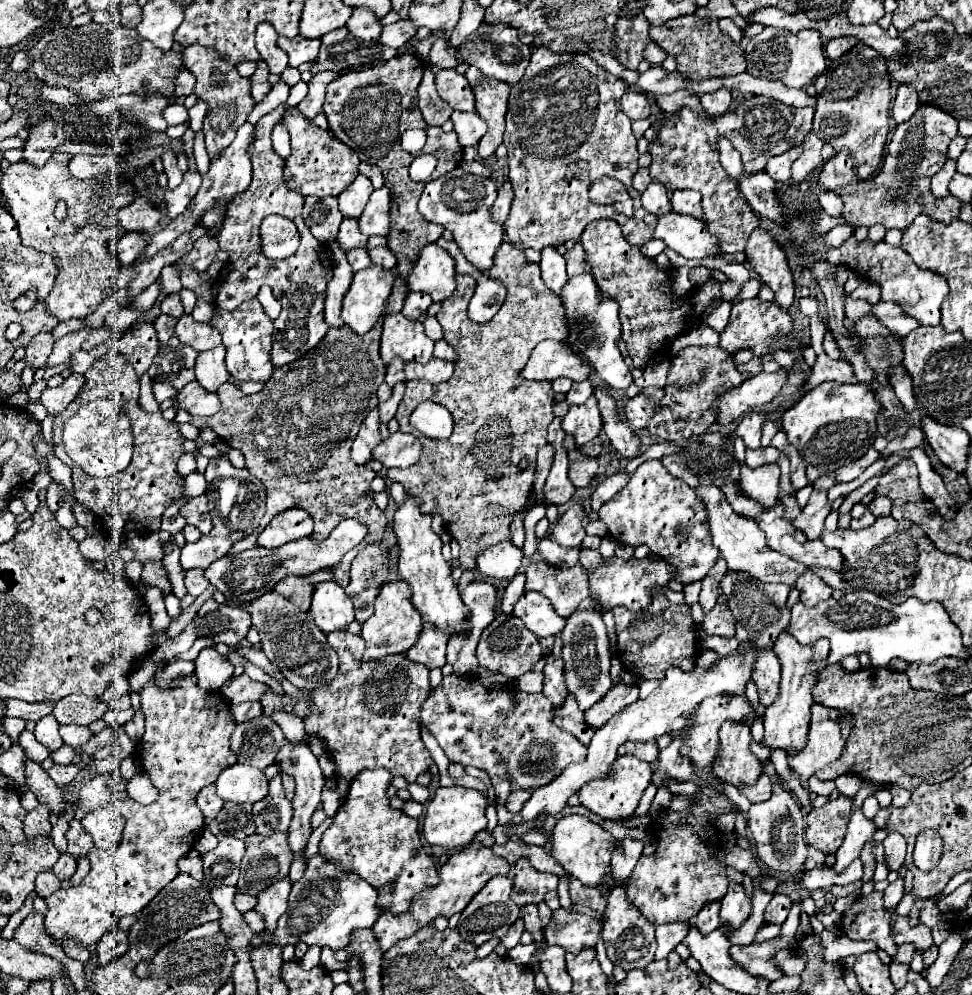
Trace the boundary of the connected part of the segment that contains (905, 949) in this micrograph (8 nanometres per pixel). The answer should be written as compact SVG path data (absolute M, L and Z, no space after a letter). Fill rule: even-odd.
M900 945L900 947L898 947L898 953L896 953L896 957L894 957L894 961L896 961L896 963L900 961L900 963L906 963L906 965L908 965L908 963L912 961L912 955L914 955L916 951L918 951L916 945Z

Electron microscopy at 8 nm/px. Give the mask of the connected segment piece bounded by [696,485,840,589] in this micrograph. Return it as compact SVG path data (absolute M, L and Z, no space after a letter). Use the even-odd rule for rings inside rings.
M700 485L700 487L696 489L696 495L698 495L698 499L702 499L702 503L706 505L712 539L714 539L716 547L720 549L720 555L726 559L730 571L746 573L746 575L750 575L752 579L762 581L762 583L786 583L786 585L790 585L790 587L796 585L796 579L798 579L804 571L814 571L814 573L816 573L818 577L822 577L830 587L840 589L840 575L838 575L836 571L830 571L830 569L826 569L826 567L806 567L806 565L796 563L796 561L792 561L790 557L784 557L784 555L780 555L778 551L770 549L768 543L766 543L766 535L764 535L764 531L758 527L758 523L752 521L752 519L744 519L744 517L736 515L736 513L732 511L732 507L728 505L728 501L724 499L722 491L716 489L714 485L710 485L710 487L702 487L702 485Z

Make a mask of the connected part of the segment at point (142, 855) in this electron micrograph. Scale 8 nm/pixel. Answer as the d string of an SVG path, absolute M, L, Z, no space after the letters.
M152 675L142 687L140 695L142 695L142 711L146 715L146 731L142 737L146 741L142 741L140 745L140 763L148 773L152 785L158 787L160 795L152 805L132 803L132 799L120 801L122 817L126 819L124 839L120 847L116 847L116 851L104 851L94 845L94 851L88 855L92 869L88 871L84 881L78 887L60 889L50 897L46 897L46 905L48 905L46 931L60 943L64 943L66 935L80 941L84 947L98 943L100 937L112 931L114 925L124 915L140 913L146 907L146 903L152 897L156 897L156 891L162 891L180 873L178 859L192 849L196 837L202 835L204 831L204 815L196 807L198 791L214 783L226 767L236 763L236 755L230 749L230 735L236 729L236 721L230 711L230 703L222 693L200 689L196 683L196 675L188 675L186 679L178 677L174 683L162 689L154 683L154 675Z

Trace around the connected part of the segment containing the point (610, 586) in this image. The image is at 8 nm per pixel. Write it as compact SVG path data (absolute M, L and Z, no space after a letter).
M580 547L580 563L588 569L590 595L594 595L602 603L600 611L610 611L616 605L624 605L626 609L644 609L652 601L654 589L668 587L670 579L676 575L676 569L672 565L668 565L666 559L662 559L662 557L658 557L656 561L652 561L650 557L646 557L646 559L632 557L628 561L612 557L608 563L604 563L600 551L584 549L584 547Z

